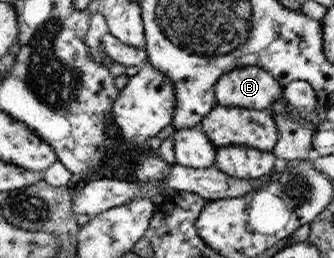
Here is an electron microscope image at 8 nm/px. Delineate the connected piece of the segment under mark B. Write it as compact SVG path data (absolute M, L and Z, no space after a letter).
M259 66L238 67L227 72L219 78L214 89L217 105L258 109L264 112L270 112L276 100L283 96L283 86L272 76L271 72Z

